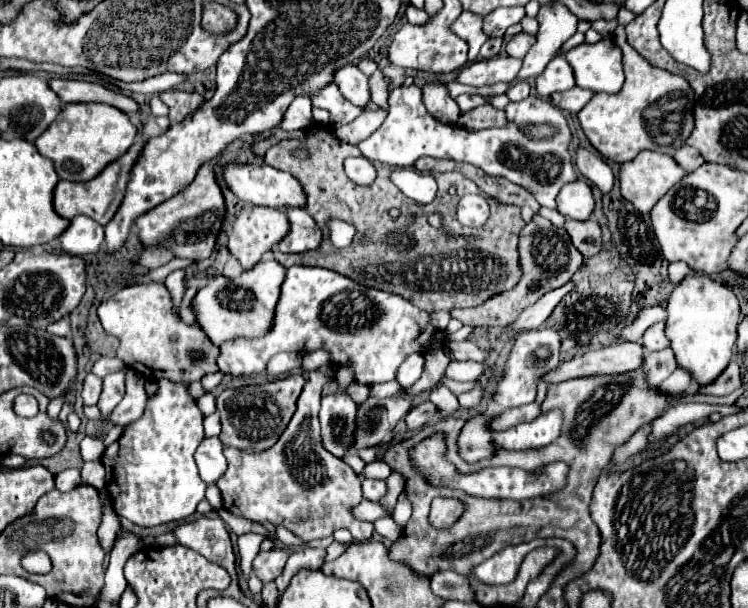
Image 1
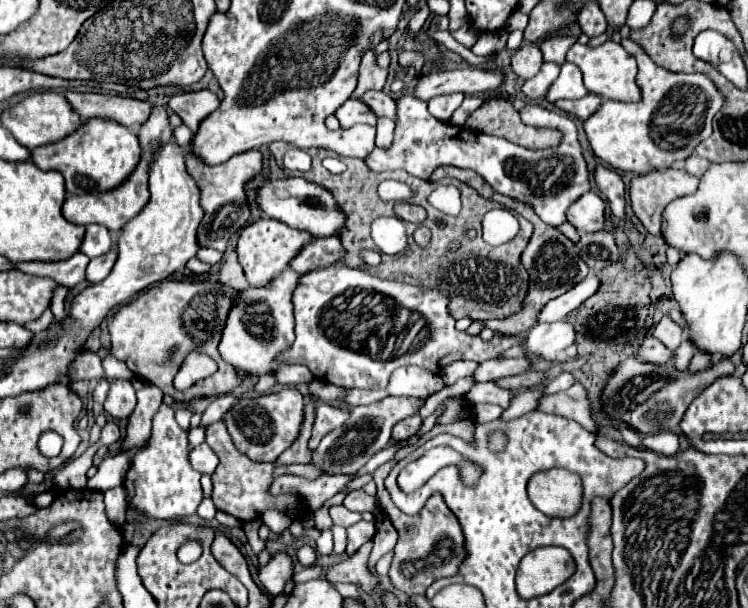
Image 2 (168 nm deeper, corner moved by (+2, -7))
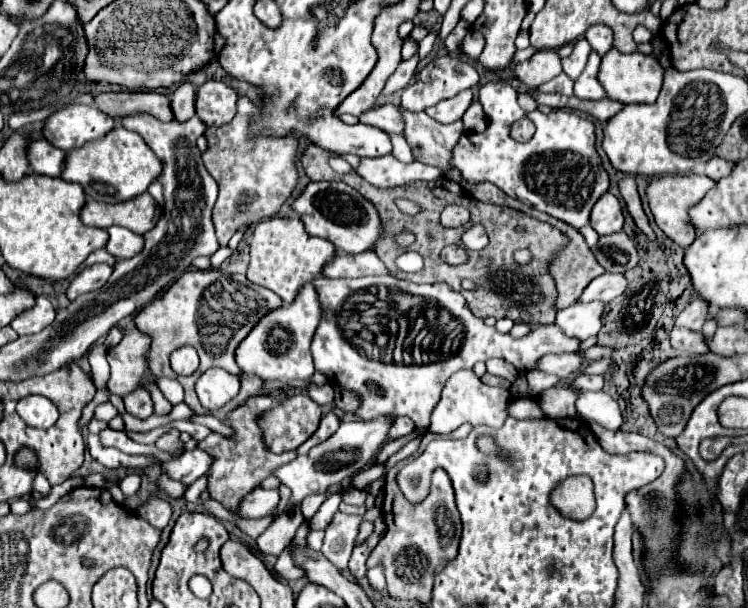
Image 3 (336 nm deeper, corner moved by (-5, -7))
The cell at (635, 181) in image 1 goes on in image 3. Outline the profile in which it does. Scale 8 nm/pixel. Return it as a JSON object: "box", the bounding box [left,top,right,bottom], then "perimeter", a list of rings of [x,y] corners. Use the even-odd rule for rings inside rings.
{"box":[646,173,716,249],"perimeter":[[[688,173],[688,175],[664,175],[664,177],[654,177],[648,187],[646,187],[646,199],[650,205],[650,211],[654,215],[656,225],[666,233],[666,237],[670,237],[674,243],[678,243],[682,249],[690,247],[692,241],[696,239],[696,229],[690,225],[688,221],[688,209],[692,205],[696,205],[712,187],[716,185],[716,181],[712,181],[706,175],[696,175],[696,173]]]}

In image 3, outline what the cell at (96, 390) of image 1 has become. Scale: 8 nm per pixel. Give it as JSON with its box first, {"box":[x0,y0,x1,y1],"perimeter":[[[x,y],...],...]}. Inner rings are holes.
{"box":[108,329,154,395],"perimeter":[[[132,329],[124,333],[120,345],[108,351],[108,363],[112,369],[108,391],[112,395],[128,395],[134,391],[140,383],[140,379],[146,375],[154,381],[154,377],[148,371],[148,365],[144,361],[144,353],[148,351],[150,339],[142,335],[138,329]]]}

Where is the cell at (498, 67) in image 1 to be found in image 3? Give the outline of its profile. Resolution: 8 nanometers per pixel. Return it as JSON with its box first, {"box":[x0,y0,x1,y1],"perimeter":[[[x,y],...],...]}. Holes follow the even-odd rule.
{"box":[400,55,478,111],"perimeter":[[[452,55],[436,57],[420,71],[420,79],[402,91],[400,105],[408,111],[424,111],[474,85],[478,85],[478,71],[470,63]]]}

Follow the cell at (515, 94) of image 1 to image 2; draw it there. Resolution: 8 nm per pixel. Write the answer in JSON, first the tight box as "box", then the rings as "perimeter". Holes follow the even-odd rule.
{"box":[523,63,559,99],"perimeter":[[[543,63],[543,71],[539,71],[539,75],[535,75],[535,79],[525,81],[523,85],[523,93],[529,99],[539,99],[545,97],[549,87],[553,85],[553,81],[559,77],[559,65],[555,63]]]}

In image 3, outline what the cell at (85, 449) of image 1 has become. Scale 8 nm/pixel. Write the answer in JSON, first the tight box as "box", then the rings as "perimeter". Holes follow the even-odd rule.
{"box":[94,403,118,423],"perimeter":[[[112,403],[98,405],[94,413],[94,417],[98,420],[106,421],[106,423],[108,423],[112,417],[116,417],[116,415],[118,415],[118,411],[116,411],[116,407],[114,407]]]}

